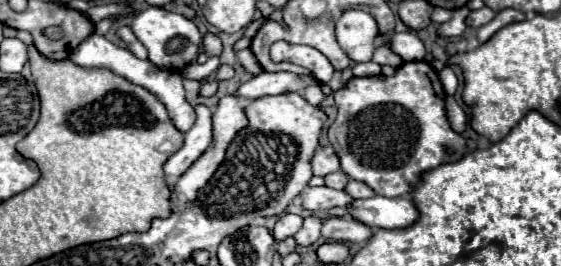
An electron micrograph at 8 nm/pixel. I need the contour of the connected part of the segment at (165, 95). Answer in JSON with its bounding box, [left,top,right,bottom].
[69,34,197,132]

